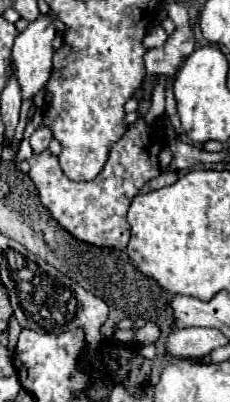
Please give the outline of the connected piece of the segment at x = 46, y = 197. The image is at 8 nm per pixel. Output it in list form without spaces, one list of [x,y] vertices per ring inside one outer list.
[[[142,98],[138,104],[138,120],[126,128],[120,140],[110,146],[108,162],[102,172],[88,182],[72,182],[60,168],[58,156],[52,156],[50,150],[30,156],[30,172],[28,176],[36,184],[38,196],[42,206],[52,214],[52,218],[68,230],[74,238],[100,246],[100,248],[118,248],[124,250],[130,240],[130,226],[126,220],[126,210],[132,200],[140,192],[140,188],[156,178],[162,170],[158,166],[158,154],[166,146],[164,140],[156,134],[154,124],[144,120],[146,112],[150,110],[152,100]]]

